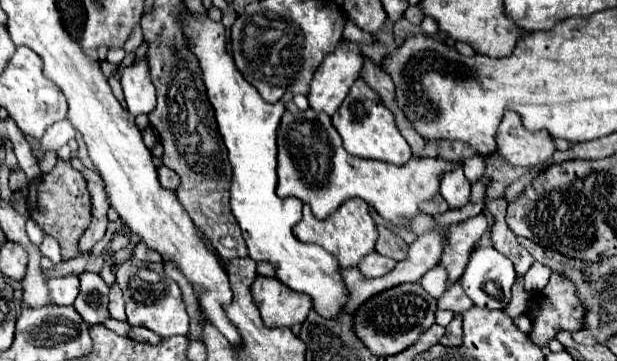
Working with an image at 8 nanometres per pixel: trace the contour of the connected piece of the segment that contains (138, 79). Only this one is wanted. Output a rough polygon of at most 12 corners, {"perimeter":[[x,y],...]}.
{"perimeter":[[146,58],[120,74],[126,108],[132,116],[150,114],[156,92]]}

